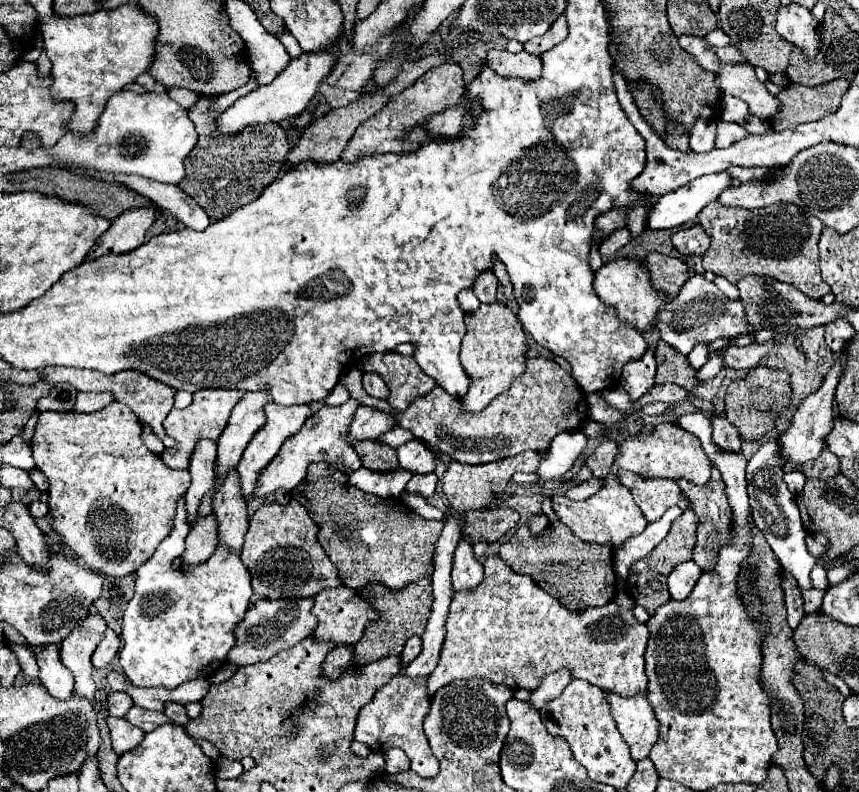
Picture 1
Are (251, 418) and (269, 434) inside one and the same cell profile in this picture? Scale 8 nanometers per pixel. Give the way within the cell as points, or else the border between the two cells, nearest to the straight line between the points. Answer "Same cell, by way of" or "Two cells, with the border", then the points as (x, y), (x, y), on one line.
Two cells, with the border (237, 468), (237, 464), (240, 462), (248, 443), (266, 424), (267, 419), (264, 407), (268, 403), (273, 402)

